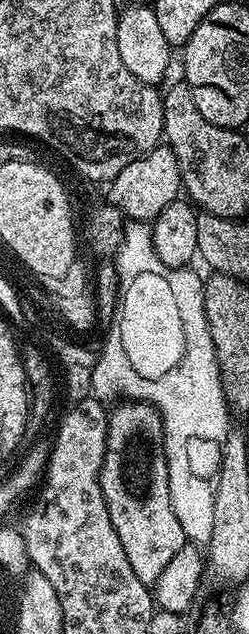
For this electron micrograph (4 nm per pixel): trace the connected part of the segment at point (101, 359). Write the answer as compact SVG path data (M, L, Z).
M131 220L126 224L128 226L123 230L119 254L114 255L121 295L119 311L115 313L115 320L106 331L108 334L103 342L103 351L98 351L95 359L90 393L100 400L116 397L115 399L150 402L162 416L173 512L177 512L177 521L192 543L207 544L210 543L213 532L213 500L217 492L221 452L229 433L229 405L214 349L209 348L201 278L194 274L194 269L173 268L157 260L148 223Z

